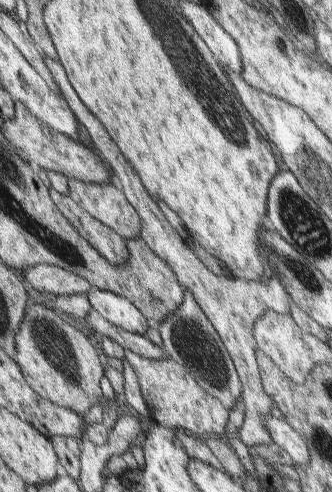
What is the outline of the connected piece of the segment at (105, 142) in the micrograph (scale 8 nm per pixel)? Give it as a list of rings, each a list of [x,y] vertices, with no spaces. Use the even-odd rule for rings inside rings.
[[[44,55],[44,59],[47,68],[51,71],[59,87],[60,95],[67,100],[79,123],[86,128],[90,144],[111,166],[117,186],[123,191],[123,194],[129,200],[129,204],[132,204],[135,210],[137,210],[137,214],[139,214],[141,220],[140,237],[176,271],[181,286],[184,287],[184,290],[191,291],[195,302],[199,304],[201,310],[207,315],[207,320],[211,322],[213,328],[215,328],[217,334],[221,337],[225,348],[227,348],[227,352],[231,357],[235,370],[237,370],[243,388],[240,401],[245,404],[245,418],[243,418],[243,425],[237,432],[238,438],[247,447],[259,446],[259,444],[269,446],[272,440],[264,421],[267,414],[269,414],[269,410],[274,408],[274,406],[273,398],[264,389],[263,375],[260,373],[255,324],[268,309],[273,309],[277,313],[290,314],[290,306],[293,303],[291,296],[287,294],[287,290],[283,288],[279,276],[275,276],[274,271],[273,276],[269,278],[269,282],[261,280],[261,282],[249,283],[234,276],[231,278],[217,276],[217,274],[213,274],[209,268],[205,267],[205,264],[197,257],[189,245],[185,243],[185,240],[177,233],[177,230],[167,221],[167,217],[163,214],[163,211],[159,208],[154,198],[151,198],[151,194],[145,188],[145,184],[141,182],[139,174],[121,156],[121,152],[117,150],[115,142],[105,132],[103,124],[91,112],[87,112],[85,104],[81,104],[81,99],[73,86],[71,86],[71,82],[67,78],[67,72],[65,72],[65,68],[63,68],[60,60],[51,60],[46,55]]]

